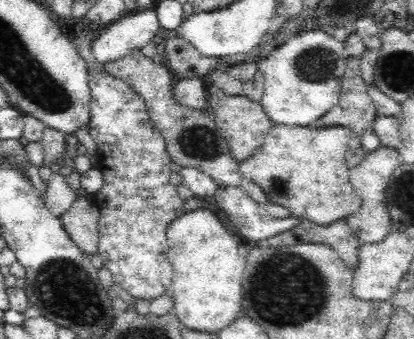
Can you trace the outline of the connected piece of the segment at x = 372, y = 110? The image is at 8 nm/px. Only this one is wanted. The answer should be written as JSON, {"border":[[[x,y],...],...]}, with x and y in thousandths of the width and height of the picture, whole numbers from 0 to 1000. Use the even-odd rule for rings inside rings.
{"border":[[[838,171],[833,183],[833,218],[824,233],[824,265],[816,310],[809,310],[792,333],[785,333],[773,351],[756,357],[751,369],[758,375],[792,375],[819,369],[841,389],[843,425],[836,460],[836,481],[843,496],[860,493],[879,469],[884,442],[874,437],[870,410],[879,404],[879,392],[889,392],[903,357],[903,345],[911,339],[908,313],[899,301],[899,289],[889,280],[884,251],[886,245],[877,236],[872,212],[872,174],[865,171]]]}

